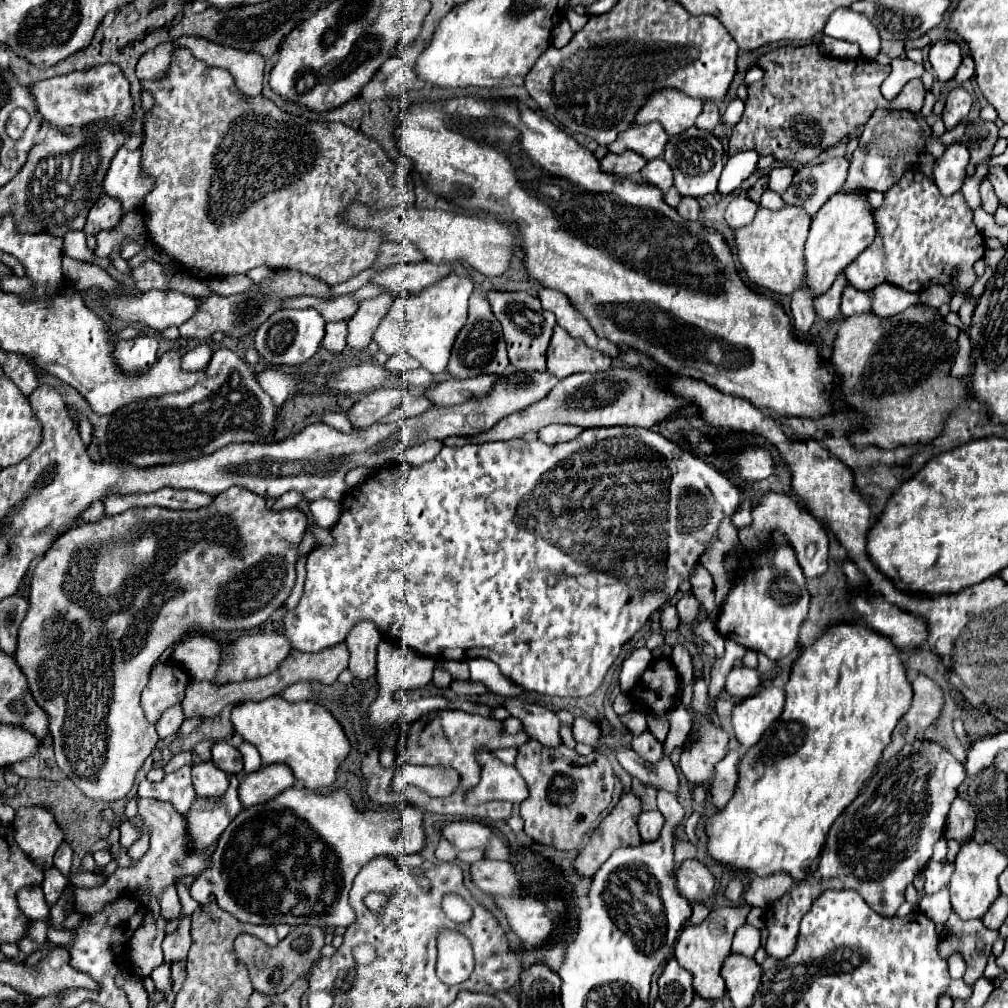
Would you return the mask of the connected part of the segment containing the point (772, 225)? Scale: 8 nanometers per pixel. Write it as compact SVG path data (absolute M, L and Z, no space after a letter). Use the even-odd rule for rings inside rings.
M784 206L778 212L760 208L750 226L734 232L738 244L738 258L748 272L748 278L780 294L792 294L794 290L802 288L806 278L804 242L808 238L810 222L812 218L800 206Z

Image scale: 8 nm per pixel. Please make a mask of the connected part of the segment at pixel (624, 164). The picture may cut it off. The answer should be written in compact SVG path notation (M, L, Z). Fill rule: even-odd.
M628 150L628 152L622 152L622 154L606 154L602 160L600 160L600 166L604 172L614 172L614 174L620 174L620 176L628 176L632 172L640 172L644 168L646 160Z

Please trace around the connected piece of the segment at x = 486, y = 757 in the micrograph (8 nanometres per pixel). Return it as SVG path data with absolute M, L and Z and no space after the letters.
M480 752L482 764L482 780L480 784L468 792L466 802L484 804L486 800L506 800L512 804L522 804L528 798L528 786L524 778L520 778L516 766L502 764L492 752Z

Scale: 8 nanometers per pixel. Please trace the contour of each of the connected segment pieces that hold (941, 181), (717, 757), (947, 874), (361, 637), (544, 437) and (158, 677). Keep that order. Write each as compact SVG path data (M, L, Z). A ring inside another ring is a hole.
M952 144L946 148L944 156L934 164L934 182L942 196L956 194L966 180L966 166L970 164L970 152L966 146Z
M702 724L700 742L696 742L688 754L680 754L682 774L692 784L712 784L714 768L720 760L724 760L726 752L728 734L714 724Z
M930 860L923 870L925 878L924 892L934 894L934 892L948 887L954 868L954 863Z
M360 620L352 626L346 636L346 646L350 650L350 672L358 680L366 680L376 674L376 646L382 640L380 630L370 620Z
M552 424L552 426L546 426L538 432L538 438L544 442L544 444L558 444L558 442L568 442L576 436L582 434L584 428L580 426L562 426L562 424Z
M172 662L158 664L142 690L142 710L148 722L154 724L166 708L178 704L184 698L184 686L188 682L190 678L182 668L176 668Z

